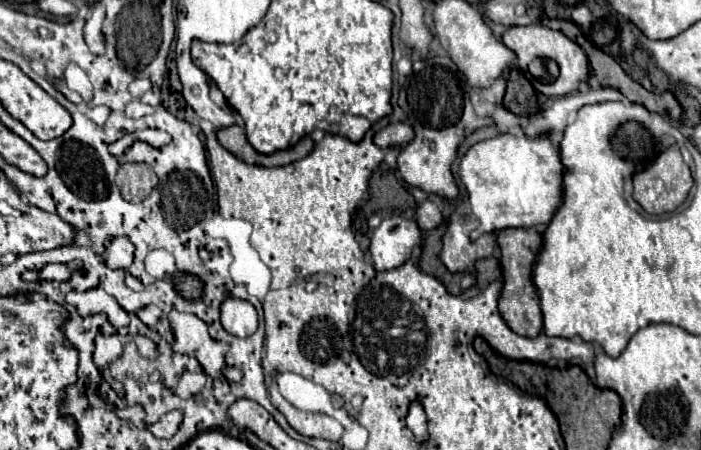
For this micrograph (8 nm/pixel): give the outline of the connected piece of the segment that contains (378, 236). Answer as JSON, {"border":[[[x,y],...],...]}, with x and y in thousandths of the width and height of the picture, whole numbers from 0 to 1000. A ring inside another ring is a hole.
{"border":[[[558,480],[541,498],[529,524],[529,573],[538,600],[561,600],[586,573],[592,547],[601,542],[601,511],[592,489]]]}

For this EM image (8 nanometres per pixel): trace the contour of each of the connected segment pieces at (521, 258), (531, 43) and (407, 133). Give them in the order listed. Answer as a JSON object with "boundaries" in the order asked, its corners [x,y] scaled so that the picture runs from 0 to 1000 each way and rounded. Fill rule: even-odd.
{"boundaries":[[[[720,507],[709,524],[715,551],[715,596],[718,596],[718,644],[712,662],[712,693],[723,724],[740,747],[763,751],[775,733],[775,698],[769,684],[769,653],[760,636],[760,591],[772,556],[775,524],[763,507]]],[[[775,53],[732,58],[732,62],[723,62],[718,71],[718,98],[738,120],[738,138],[740,138],[740,151],[746,160],[752,160],[752,147],[755,147],[755,138],[760,129],[783,129],[783,133],[795,138],[795,147],[797,147],[795,187],[775,187],[775,182],[763,178],[763,200],[775,204],[777,213],[806,213],[806,209],[823,200],[826,182],[840,173],[840,138],[837,138],[835,116],[797,67],[786,67],[786,62],[775,58]]],[[[566,271],[566,276],[555,276],[552,284],[546,284],[538,302],[535,302],[535,320],[541,329],[558,329],[558,324],[575,324],[583,320],[589,311],[589,284],[578,271]]]]}

